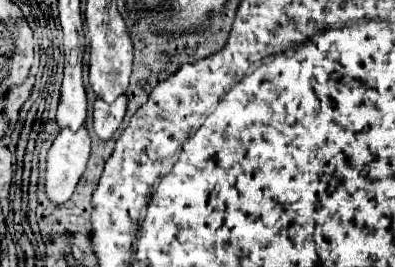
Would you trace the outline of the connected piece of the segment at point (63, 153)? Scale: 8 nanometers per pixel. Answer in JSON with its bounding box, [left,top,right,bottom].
[47,125,89,205]

